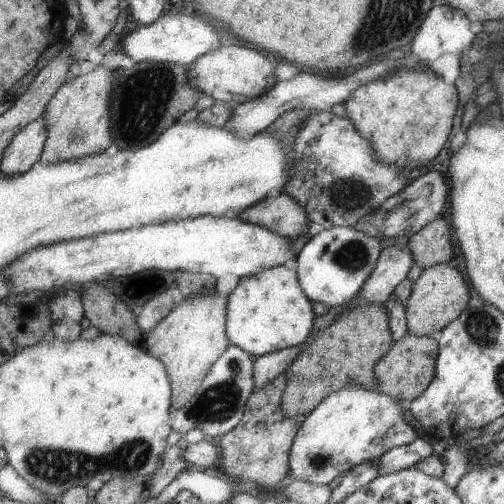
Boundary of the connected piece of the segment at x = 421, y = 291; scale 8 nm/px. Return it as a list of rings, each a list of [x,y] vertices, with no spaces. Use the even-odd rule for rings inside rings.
[[[441,262],[425,269],[415,281],[411,297],[406,302],[409,333],[414,336],[430,336],[435,332],[442,332],[469,308],[469,298],[471,290],[465,276],[457,268],[450,268],[445,262]]]

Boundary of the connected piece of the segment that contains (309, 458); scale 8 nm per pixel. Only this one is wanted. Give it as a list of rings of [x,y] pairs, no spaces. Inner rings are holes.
[[[348,385],[342,390],[337,390],[311,412],[299,429],[290,452],[290,479],[331,485],[341,474],[348,473],[355,469],[355,466],[366,461],[379,460],[389,450],[418,440],[417,430],[403,418],[403,412],[407,407],[407,403],[391,394],[385,394],[381,388],[369,390],[367,386]]]

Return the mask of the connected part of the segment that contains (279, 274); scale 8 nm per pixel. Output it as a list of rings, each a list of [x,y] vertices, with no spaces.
[[[294,264],[267,267],[240,278],[228,298],[227,334],[230,342],[253,356],[262,357],[307,342],[315,332],[317,321],[313,300],[303,290]]]

